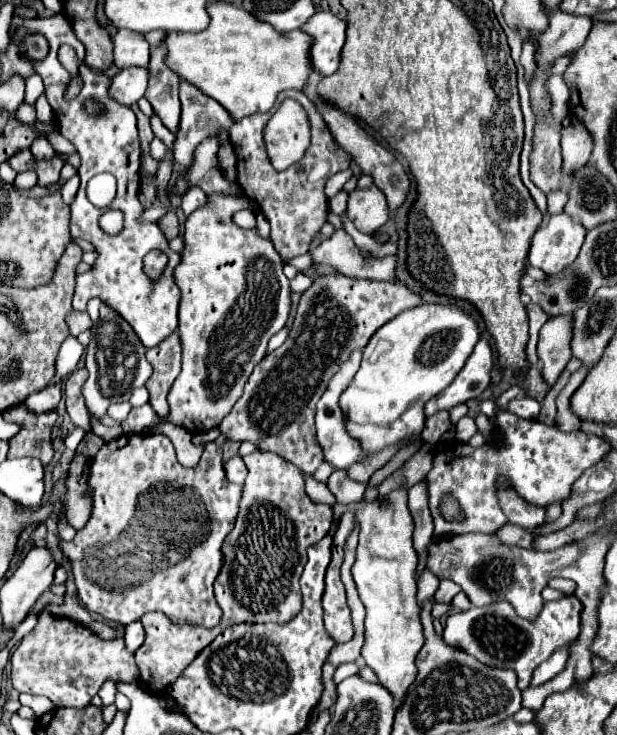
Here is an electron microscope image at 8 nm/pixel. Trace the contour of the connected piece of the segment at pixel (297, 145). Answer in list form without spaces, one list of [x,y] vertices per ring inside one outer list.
[[[293,98],[283,100],[279,110],[265,124],[263,140],[275,170],[287,170],[301,160],[311,144],[311,126],[305,108]]]

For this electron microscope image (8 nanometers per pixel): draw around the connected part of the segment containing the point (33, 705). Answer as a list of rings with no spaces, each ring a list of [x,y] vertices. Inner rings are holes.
[[[21,694],[21,696],[19,696],[19,702],[21,702],[21,704],[25,704],[25,706],[29,706],[37,716],[43,716],[45,712],[49,712],[49,710],[53,710],[53,708],[55,708],[55,706],[53,706],[53,702],[51,702],[49,698],[45,698],[45,696]]]

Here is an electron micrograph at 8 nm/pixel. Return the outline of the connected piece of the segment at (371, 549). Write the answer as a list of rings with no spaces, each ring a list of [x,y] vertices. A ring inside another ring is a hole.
[[[395,490],[387,494],[389,508],[379,508],[379,500],[373,504],[348,504],[333,506],[333,519],[339,521],[346,511],[357,512],[361,522],[357,560],[353,564],[353,580],[357,584],[361,602],[365,604],[365,646],[361,656],[369,668],[379,676],[383,684],[397,700],[403,700],[407,688],[415,680],[415,656],[421,650],[423,626],[419,620],[419,606],[415,600],[415,566],[417,552],[413,548],[413,520],[407,510],[407,492]]]

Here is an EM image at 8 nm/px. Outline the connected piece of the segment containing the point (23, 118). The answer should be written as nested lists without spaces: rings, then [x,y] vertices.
[[[21,104],[21,108],[15,112],[15,118],[23,124],[23,126],[31,126],[35,122],[35,110],[29,104]]]

